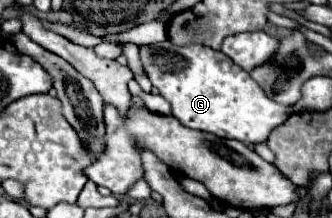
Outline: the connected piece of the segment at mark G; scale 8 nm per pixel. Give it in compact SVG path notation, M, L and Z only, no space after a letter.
M164 40L152 46L142 46L140 58L150 82L170 102L172 116L188 128L244 144L264 144L272 130L282 126L294 114L292 106L268 98L246 70L236 66L226 54L208 46L176 46L170 40Z

